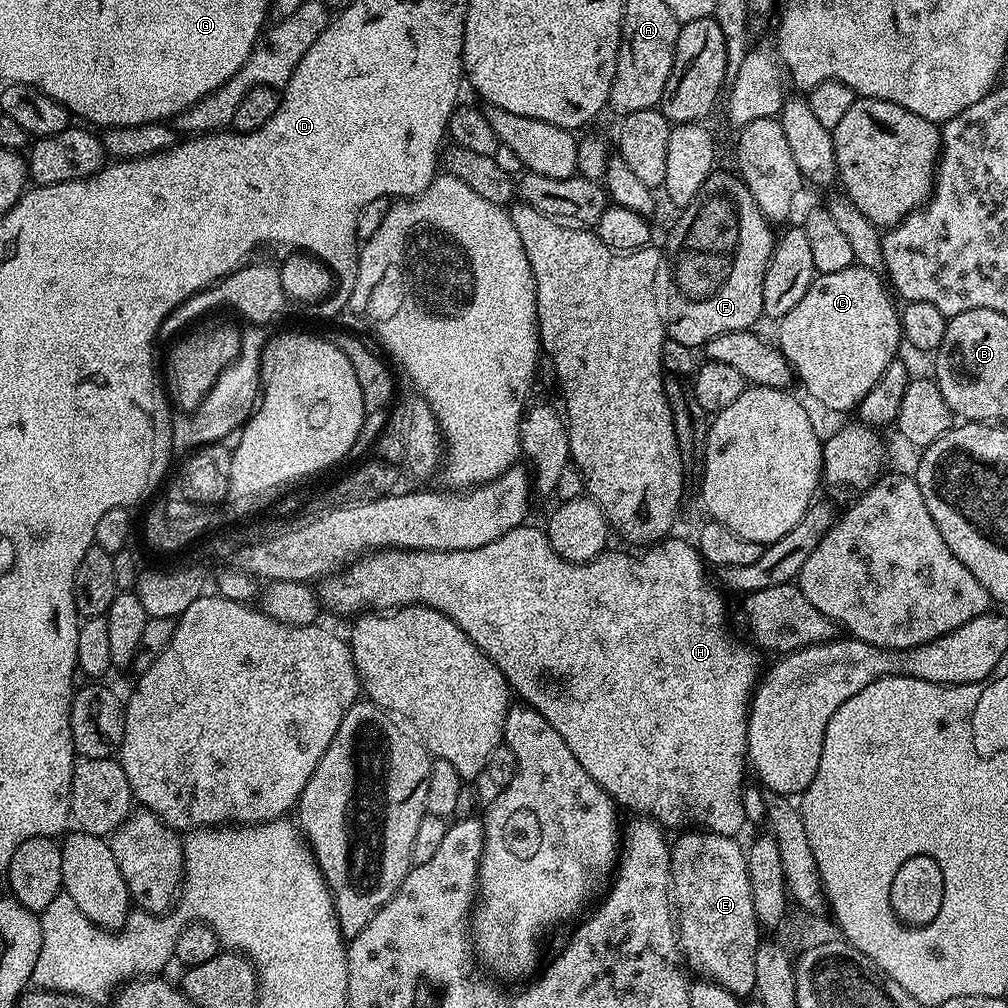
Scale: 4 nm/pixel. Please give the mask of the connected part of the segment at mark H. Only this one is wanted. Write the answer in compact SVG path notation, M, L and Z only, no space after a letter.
M521 526L510 530L506 534L502 534L502 538L498 538L494 542L486 542L486 546L478 546L474 550L450 550L449 552L406 552L403 550L381 550L371 554L365 554L359 560L353 560L347 569L339 574L333 574L327 578L321 579L318 584L318 599L325 609L328 608L332 612L337 612L340 616L355 617L357 614L367 613L369 610L395 610L398 608L409 608L412 604L421 604L427 608L438 610L442 614L446 614L446 618L453 620L463 632L468 635L470 642L474 642L478 646L478 650L482 650L482 654L486 654L486 658L490 658L490 662L494 662L494 666L498 666L498 670L503 674L508 682L508 687L513 693L516 692L521 696L523 703L527 707L532 708L538 714L542 714L542 718L546 718L546 722L550 722L550 726L554 726L554 730L558 730L558 734L562 736L566 742L566 746L570 746L570 754L574 754L574 758L578 758L578 762L582 766L582 770L586 770L586 774L590 774L590 778L594 778L594 782L598 782L598 786L602 791L611 796L613 801L621 809L629 808L632 814L639 814L641 817L656 821L661 828L671 830L703 830L712 832L714 835L724 835L735 837L738 833L746 828L746 821L743 816L742 798L746 787L744 780L744 768L746 772L746 757L748 755L748 705L752 702L752 693L756 690L756 685L762 675L762 667L760 668L760 660L755 656L757 653L753 651L747 643L739 644L734 637L728 633L728 608L724 605L724 600L720 597L721 589L719 587L711 588L708 580L704 577L706 565L697 549L692 548L684 540L672 540L673 538L665 538L659 544L653 544L641 556L627 556L627 551L611 552L605 550L599 556L595 556L593 560L588 560L584 564L572 564L568 560L563 560L555 550L550 546L548 541L548 533L543 527L528 528L529 526Z

